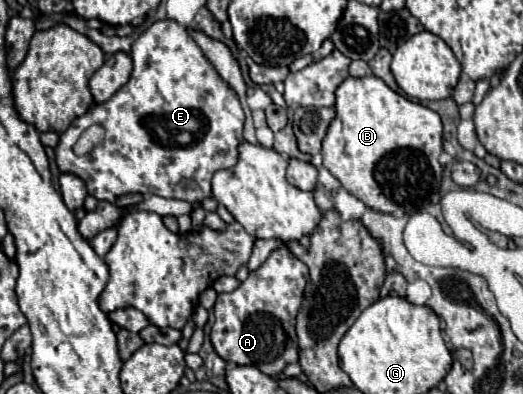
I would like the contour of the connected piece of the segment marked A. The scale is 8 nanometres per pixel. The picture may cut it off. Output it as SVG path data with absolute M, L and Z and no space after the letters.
M284 246L230 294L220 294L214 306L216 322L212 326L212 344L220 358L234 364L256 366L260 372L276 378L282 370L298 360L294 318L302 304L308 282L308 268L294 258Z

